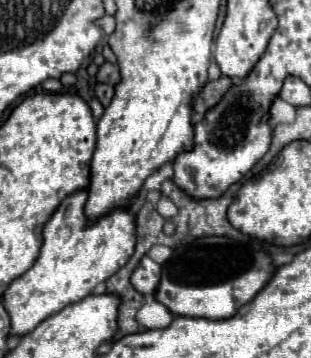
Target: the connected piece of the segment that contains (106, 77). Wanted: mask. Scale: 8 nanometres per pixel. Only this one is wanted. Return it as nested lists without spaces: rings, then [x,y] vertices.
[[[104,62],[96,74],[98,82],[102,84],[110,84],[110,86],[116,86],[120,82],[120,70],[116,64],[110,64],[110,62]]]

